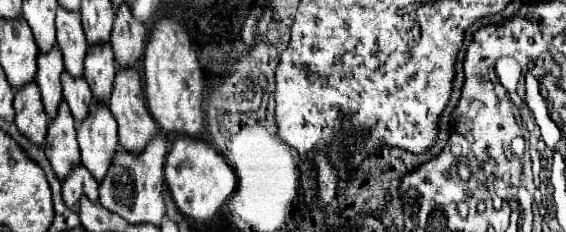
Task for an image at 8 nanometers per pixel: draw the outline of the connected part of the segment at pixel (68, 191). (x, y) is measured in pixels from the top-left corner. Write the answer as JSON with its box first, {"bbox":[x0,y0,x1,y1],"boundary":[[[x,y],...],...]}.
{"bbox":[63,167,99,209],"boundary":[[[77,167],[65,181],[63,181],[63,201],[69,209],[77,209],[77,203],[81,197],[87,197],[89,201],[97,201],[99,197],[99,183],[89,175],[85,167]]]}

